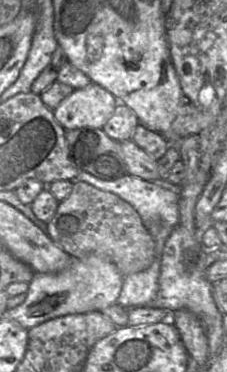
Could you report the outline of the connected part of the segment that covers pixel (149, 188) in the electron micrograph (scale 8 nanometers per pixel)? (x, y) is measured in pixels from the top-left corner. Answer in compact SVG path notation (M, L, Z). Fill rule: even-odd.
M79 172L72 182L86 182L102 191L117 195L135 209L146 229L150 221L164 221L166 224L175 227L179 224L179 198L174 195L174 189L178 189L180 185L170 185L167 180L150 182L129 174L116 180L107 181L98 179L86 172Z

